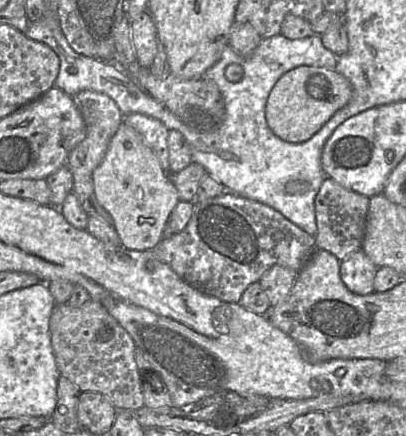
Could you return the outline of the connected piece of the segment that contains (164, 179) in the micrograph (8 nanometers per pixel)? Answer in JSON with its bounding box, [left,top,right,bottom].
[92,122,180,251]

